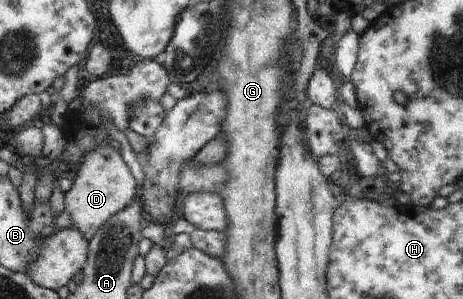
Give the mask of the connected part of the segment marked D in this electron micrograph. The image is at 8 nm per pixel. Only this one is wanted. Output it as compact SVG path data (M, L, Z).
M102 139L93 151L84 154L78 162L81 163L80 168L71 189L65 193L65 211L72 218L72 227L78 228L89 241L111 215L128 207L138 197L138 185L122 160L117 145L109 139Z

